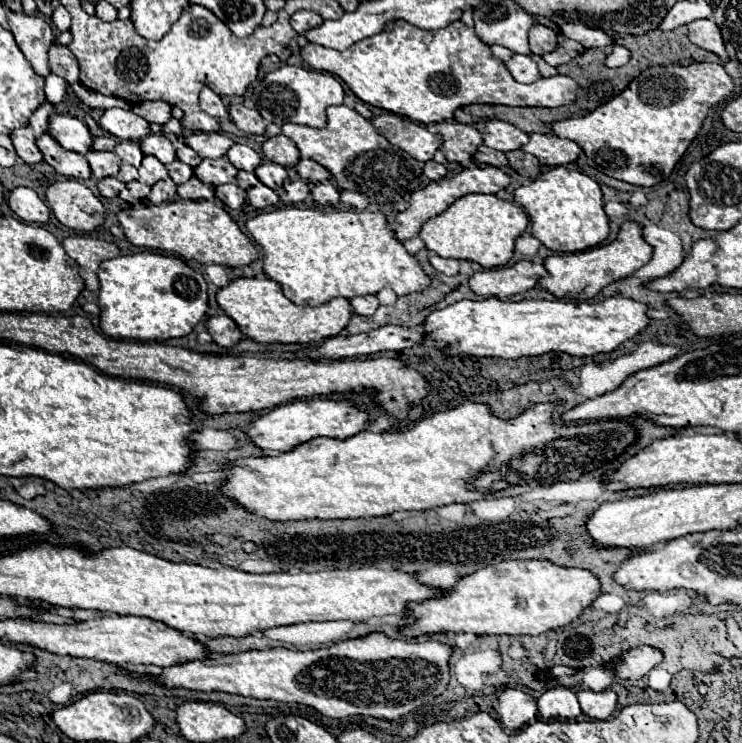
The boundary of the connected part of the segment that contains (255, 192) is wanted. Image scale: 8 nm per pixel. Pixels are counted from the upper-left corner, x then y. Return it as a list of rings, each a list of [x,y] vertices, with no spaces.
[[[258,184],[258,186],[248,188],[248,202],[254,208],[268,208],[268,206],[276,206],[278,204],[278,196],[268,186]]]

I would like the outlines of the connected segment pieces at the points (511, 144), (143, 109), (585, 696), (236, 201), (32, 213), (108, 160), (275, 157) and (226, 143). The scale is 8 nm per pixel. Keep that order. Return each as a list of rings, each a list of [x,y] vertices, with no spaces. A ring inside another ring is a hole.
[[[488,120],[484,124],[482,138],[484,138],[484,144],[488,148],[500,150],[500,152],[518,150],[518,148],[524,148],[528,144],[528,134],[526,132],[518,130],[510,122],[502,122],[502,120]]]
[[[150,100],[150,102],[132,106],[132,112],[136,112],[138,116],[142,116],[148,122],[166,124],[172,118],[172,104],[166,104],[162,100]]]
[[[580,690],[578,692],[580,708],[584,714],[596,720],[606,720],[612,716],[616,710],[616,692],[614,690],[602,690],[602,692],[592,692],[592,690]]]
[[[236,183],[222,184],[216,188],[216,198],[228,208],[240,208],[246,200],[246,190]]]
[[[14,188],[8,196],[8,206],[24,222],[42,224],[50,218],[50,208],[30,188]]]
[[[90,150],[86,154],[86,160],[88,160],[88,164],[92,168],[92,176],[96,180],[108,178],[108,176],[116,176],[118,170],[120,170],[120,164],[122,164],[122,160],[114,152],[96,152],[96,150]]]
[[[284,134],[268,138],[262,144],[262,152],[266,158],[270,158],[272,162],[282,164],[282,166],[296,166],[300,160],[298,146],[290,138],[286,138]]]
[[[192,132],[186,136],[186,144],[194,148],[200,158],[218,158],[228,152],[234,140],[224,132]]]

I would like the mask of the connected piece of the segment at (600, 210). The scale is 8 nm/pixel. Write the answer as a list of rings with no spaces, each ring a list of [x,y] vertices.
[[[564,166],[550,168],[542,172],[530,186],[520,186],[514,190],[514,200],[524,206],[532,220],[532,234],[552,252],[582,252],[604,242],[610,234],[610,218],[604,212],[604,200],[600,186],[586,174],[568,170]]]

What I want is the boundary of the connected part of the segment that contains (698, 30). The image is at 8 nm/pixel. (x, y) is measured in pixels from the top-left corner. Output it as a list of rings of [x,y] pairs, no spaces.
[[[694,20],[688,24],[688,38],[694,46],[700,46],[708,52],[714,52],[718,54],[720,58],[724,58],[726,62],[726,48],[724,48],[724,42],[722,42],[722,36],[720,36],[720,30],[718,26],[712,22],[712,20]]]

